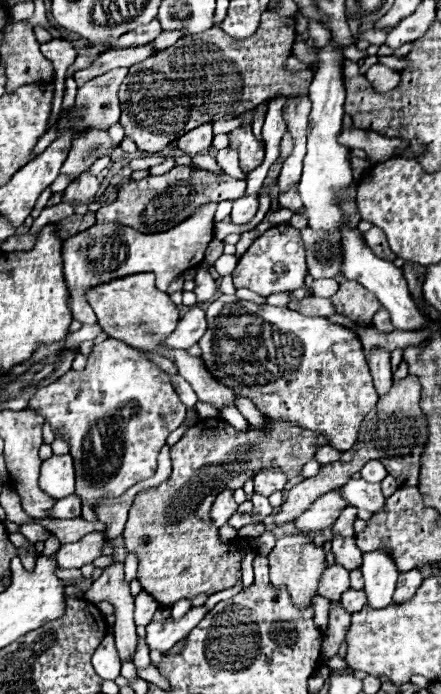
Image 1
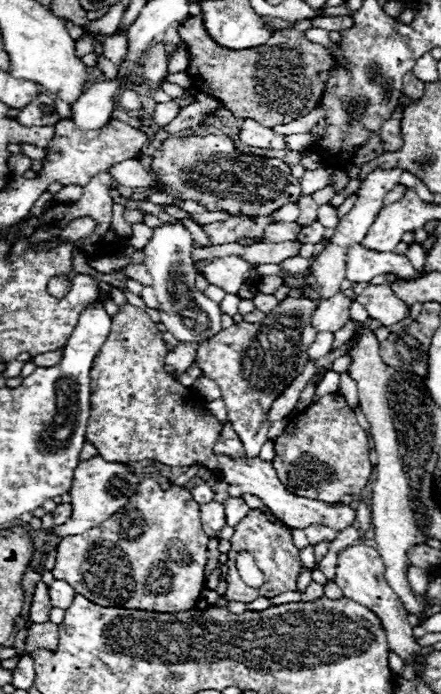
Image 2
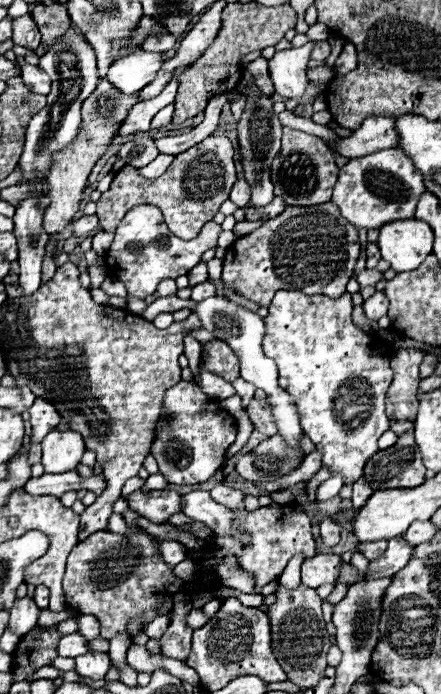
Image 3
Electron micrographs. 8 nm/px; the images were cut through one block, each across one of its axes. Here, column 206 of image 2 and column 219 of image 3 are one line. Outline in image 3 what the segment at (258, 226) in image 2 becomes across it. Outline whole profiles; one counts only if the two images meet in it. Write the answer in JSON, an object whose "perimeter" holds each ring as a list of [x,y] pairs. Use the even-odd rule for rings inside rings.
{"perimeter":[[[140,204],[140,206],[134,206],[122,218],[120,226],[116,228],[116,238],[106,252],[106,264],[108,264],[110,272],[126,286],[130,296],[146,298],[156,292],[156,286],[162,280],[168,280],[168,278],[176,280],[178,276],[188,274],[200,262],[200,258],[206,250],[218,246],[220,232],[222,232],[220,224],[206,222],[194,240],[184,242],[168,230],[168,226],[162,220],[162,214],[156,206]]]}

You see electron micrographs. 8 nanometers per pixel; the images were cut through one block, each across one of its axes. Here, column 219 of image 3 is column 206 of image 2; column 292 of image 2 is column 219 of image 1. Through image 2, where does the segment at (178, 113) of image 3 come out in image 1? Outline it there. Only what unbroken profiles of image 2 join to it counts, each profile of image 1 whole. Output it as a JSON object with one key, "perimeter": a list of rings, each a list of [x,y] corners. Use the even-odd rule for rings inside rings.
{"perimeter":[[[264,12],[260,26],[252,38],[236,40],[228,38],[220,28],[212,28],[198,36],[184,36],[174,46],[162,50],[160,54],[138,62],[136,72],[130,72],[120,86],[120,124],[126,130],[126,136],[132,138],[138,150],[160,152],[170,142],[178,140],[196,126],[212,124],[218,120],[232,120],[246,110],[254,110],[258,104],[268,102],[276,96],[308,96],[308,86],[312,82],[312,70],[302,70],[290,74],[284,68],[284,60],[292,54],[294,44],[294,18],[284,18],[274,12]]]}

